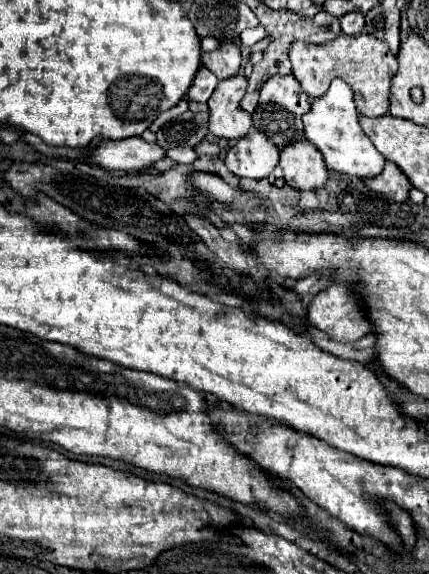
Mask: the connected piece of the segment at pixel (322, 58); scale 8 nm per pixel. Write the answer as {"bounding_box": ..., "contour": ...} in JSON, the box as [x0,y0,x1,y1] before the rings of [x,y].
{"bounding_box":[290,33,398,117],"contour":[[[340,33],[336,39],[324,45],[296,41],[290,49],[290,61],[292,61],[292,73],[300,81],[308,97],[324,95],[326,89],[330,87],[330,81],[340,77],[354,87],[354,101],[362,115],[380,117],[388,113],[390,79],[398,69],[398,61],[394,53],[390,53],[386,41],[380,41],[368,33],[366,35],[360,33],[356,37],[348,37],[346,33]]]}

